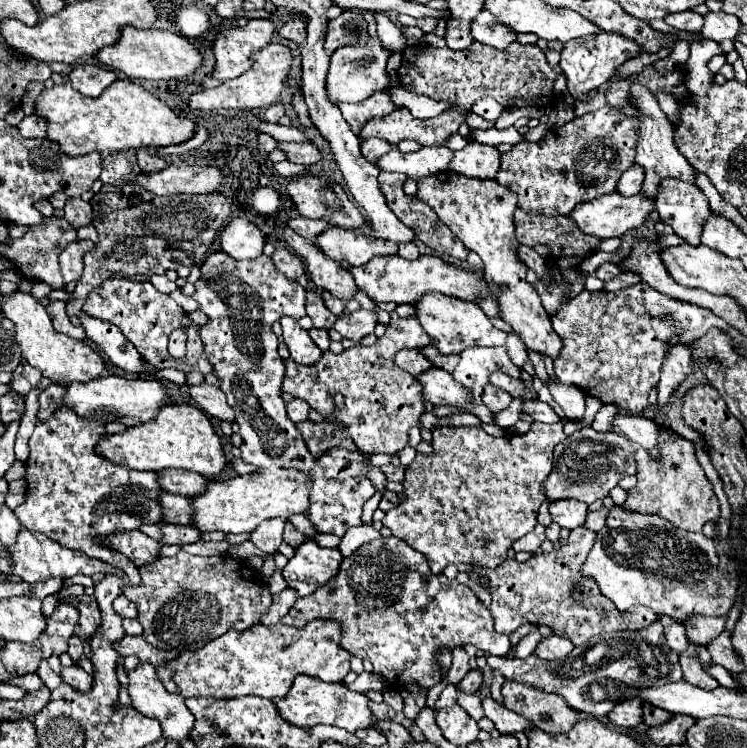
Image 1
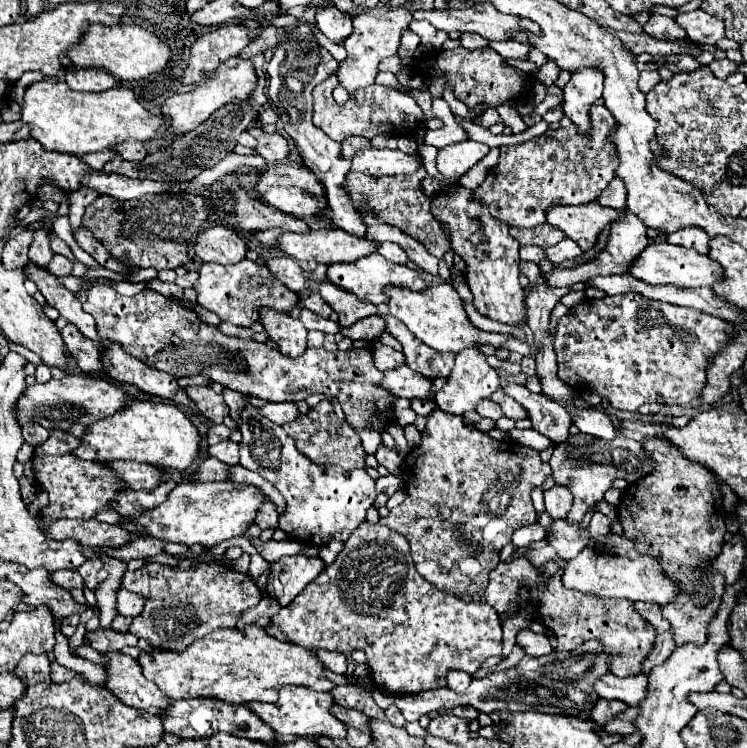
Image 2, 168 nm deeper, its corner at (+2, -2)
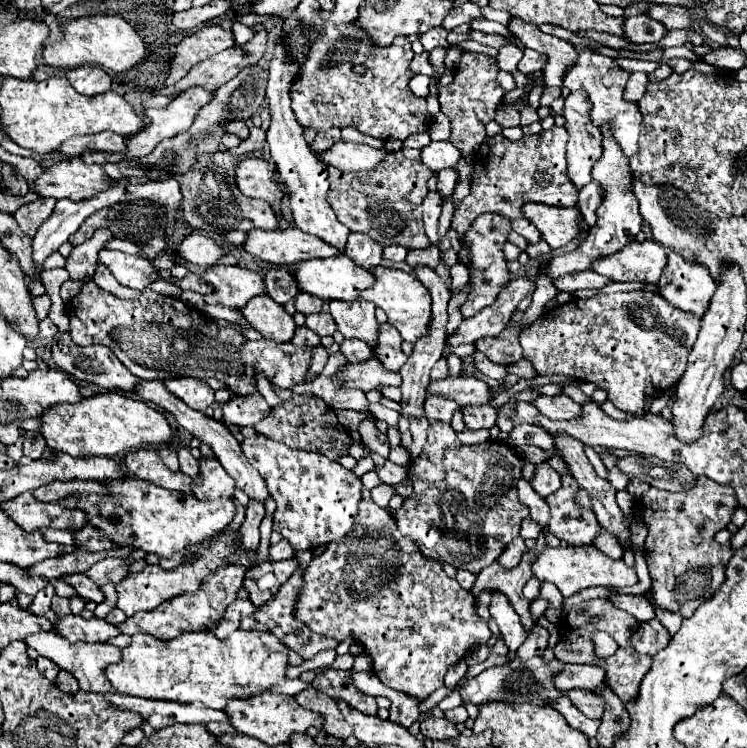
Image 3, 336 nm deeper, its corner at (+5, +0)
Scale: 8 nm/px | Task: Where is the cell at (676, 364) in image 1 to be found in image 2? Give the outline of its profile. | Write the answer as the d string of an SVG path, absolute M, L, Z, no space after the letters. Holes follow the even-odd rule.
M646 439L644 451L654 459L654 473L634 481L624 489L618 505L618 521L624 525L624 535L642 541L646 553L652 553L662 565L662 573L678 581L678 597L670 605L662 605L662 615L670 621L676 645L694 643L704 645L708 639L708 625L720 607L724 593L724 577L714 571L710 561L724 545L726 521L722 507L722 493L718 481L708 469L684 459L666 439Z

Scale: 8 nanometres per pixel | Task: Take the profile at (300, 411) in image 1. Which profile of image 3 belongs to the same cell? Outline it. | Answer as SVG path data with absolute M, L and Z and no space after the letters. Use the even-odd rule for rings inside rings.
M237 395L223 407L223 423L237 427L253 427L271 413L271 407L261 395Z

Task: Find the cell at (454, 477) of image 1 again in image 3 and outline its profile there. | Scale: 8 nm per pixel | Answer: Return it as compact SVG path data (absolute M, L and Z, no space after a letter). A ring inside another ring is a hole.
M433 421L427 431L427 443L419 457L411 461L409 481L413 495L403 499L401 509L395 511L397 527L403 535L411 537L421 553L429 559L443 561L441 555L433 551L433 543L509 543L519 535L521 521L529 515L529 507L517 497L517 483L521 479L525 459L507 443L479 443L463 445L449 423Z

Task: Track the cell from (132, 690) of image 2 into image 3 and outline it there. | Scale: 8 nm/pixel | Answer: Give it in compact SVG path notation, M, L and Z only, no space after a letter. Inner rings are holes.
M49 631L49 633L43 633L43 635L31 635L25 639L25 643L33 649L37 649L37 653L41 657L47 657L51 661L55 661L61 669L73 673L79 681L79 687L81 691L91 691L91 693L101 693L101 695L107 695L107 693L119 693L111 683L109 679L105 677L105 669L113 663L119 663L121 659L121 649L119 647L113 647L109 643L71 643L67 639L63 639L61 635Z

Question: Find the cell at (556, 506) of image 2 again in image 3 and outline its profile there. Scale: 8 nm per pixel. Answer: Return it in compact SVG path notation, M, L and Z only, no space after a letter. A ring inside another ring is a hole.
M541 463L541 465L537 465L531 487L537 491L539 497L547 499L551 493L555 493L561 487L561 477L555 469L551 469L549 463Z

